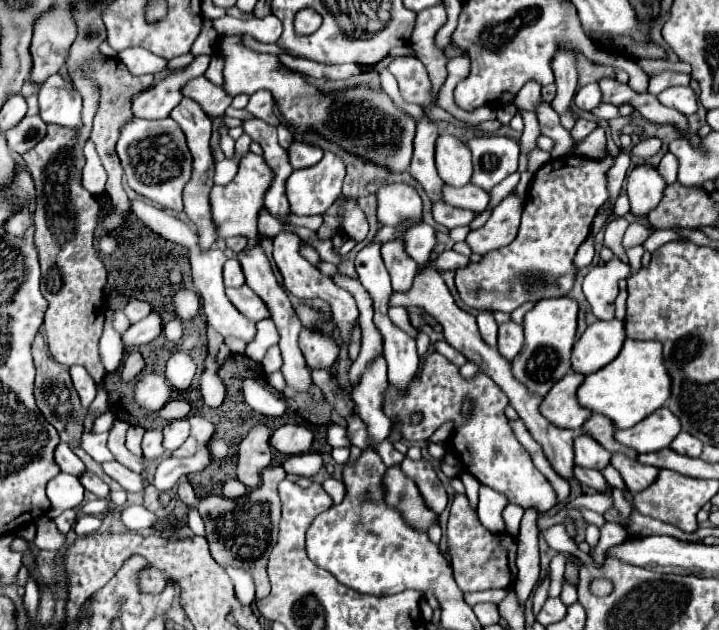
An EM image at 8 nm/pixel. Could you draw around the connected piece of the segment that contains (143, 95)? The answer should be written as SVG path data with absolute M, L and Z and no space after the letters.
M198 56L188 68L184 68L180 72L172 72L168 78L164 78L156 86L140 92L132 100L134 116L150 120L166 118L170 114L170 110L180 104L180 100L182 100L182 92L180 92L182 86L190 78L202 76L206 72L210 60L212 60L212 56Z

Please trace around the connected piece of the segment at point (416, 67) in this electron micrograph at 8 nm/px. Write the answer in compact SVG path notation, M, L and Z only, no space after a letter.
M396 58L388 68L398 80L400 94L406 102L418 104L422 108L432 104L430 78L424 64L418 58Z

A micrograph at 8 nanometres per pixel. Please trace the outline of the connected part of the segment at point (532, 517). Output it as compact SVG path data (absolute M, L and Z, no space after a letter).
M536 510L524 512L520 534L518 534L518 578L516 578L516 592L520 602L524 602L532 588L538 582L540 574L540 552L538 547L538 530L536 530Z

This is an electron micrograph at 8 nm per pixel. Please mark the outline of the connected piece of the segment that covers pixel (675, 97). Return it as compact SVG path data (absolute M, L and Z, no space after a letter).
M674 86L674 88L668 88L664 90L658 100L668 106L668 108L674 108L682 114L694 114L696 108L698 108L698 100L696 100L696 94L690 86Z

